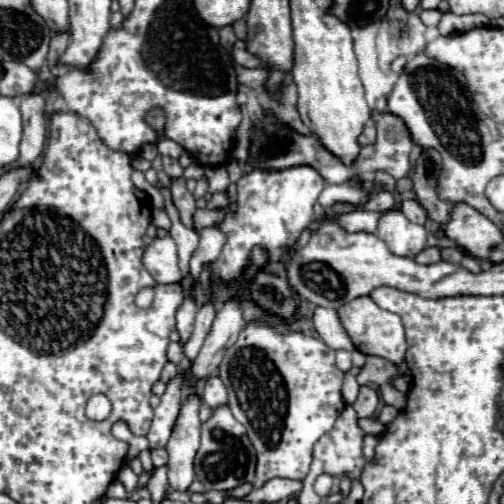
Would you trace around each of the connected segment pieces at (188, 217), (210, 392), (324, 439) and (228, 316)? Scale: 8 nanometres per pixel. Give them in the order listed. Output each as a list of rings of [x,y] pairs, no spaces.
[[[180,177],[170,185],[170,193],[172,193],[172,201],[180,213],[180,221],[188,227],[194,229],[194,211],[196,211],[196,203],[192,193],[186,189],[186,179]]]
[[[210,377],[206,379],[204,391],[202,391],[202,401],[210,407],[210,409],[218,409],[224,407],[228,403],[228,395],[226,395],[226,387],[220,381],[220,377]]]
[[[346,405],[344,411],[340,413],[340,417],[336,419],[334,427],[326,435],[322,435],[318,439],[318,443],[314,445],[312,467],[310,467],[308,477],[304,479],[304,491],[308,491],[310,483],[314,483],[314,477],[318,477],[322,473],[338,475],[338,477],[342,477],[344,473],[348,473],[350,479],[358,479],[360,471],[364,467],[364,461],[366,461],[364,453],[362,453],[362,437],[364,437],[364,431],[358,427],[358,415],[352,409],[352,405]]]
[[[228,299],[222,309],[216,313],[216,319],[212,323],[212,329],[198,353],[198,357],[192,361],[192,377],[194,379],[206,379],[216,371],[220,365],[224,353],[232,343],[236,343],[242,327],[246,325],[242,317],[242,307],[238,299]]]

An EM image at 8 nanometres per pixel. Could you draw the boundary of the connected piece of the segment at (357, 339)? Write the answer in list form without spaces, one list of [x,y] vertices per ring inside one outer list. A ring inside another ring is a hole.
[[[358,297],[358,299],[352,299],[350,303],[346,303],[344,307],[340,307],[338,317],[358,351],[384,357],[392,363],[400,363],[404,359],[404,355],[406,355],[404,327],[402,327],[402,319],[396,313],[380,309],[376,303],[372,303],[370,297]]]

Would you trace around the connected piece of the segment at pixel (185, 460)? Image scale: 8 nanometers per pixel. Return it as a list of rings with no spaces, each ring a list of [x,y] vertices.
[[[190,393],[182,403],[172,437],[166,445],[168,451],[168,481],[176,491],[188,491],[194,481],[194,455],[200,445],[200,397]]]

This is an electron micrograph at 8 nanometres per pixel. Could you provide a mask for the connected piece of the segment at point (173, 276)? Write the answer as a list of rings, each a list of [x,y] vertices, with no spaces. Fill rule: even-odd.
[[[170,235],[154,239],[144,251],[144,267],[150,271],[156,283],[178,283],[182,279],[176,255],[176,243]]]

